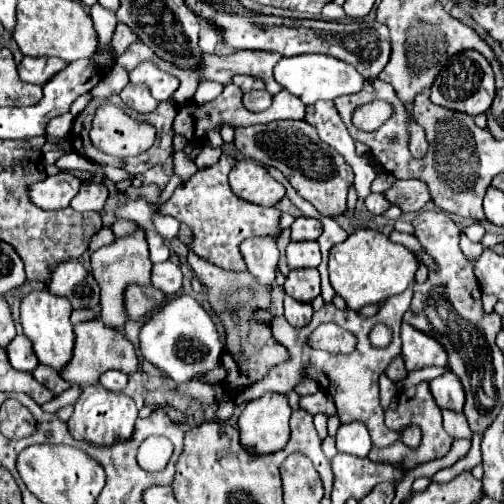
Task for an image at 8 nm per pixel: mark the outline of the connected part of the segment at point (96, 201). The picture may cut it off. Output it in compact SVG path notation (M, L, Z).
M82 184L80 192L74 196L70 206L78 212L86 212L86 210L100 212L106 198L108 198L108 188L104 184Z

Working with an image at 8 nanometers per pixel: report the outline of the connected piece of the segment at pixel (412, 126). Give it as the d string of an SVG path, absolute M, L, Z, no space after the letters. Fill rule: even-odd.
M410 120L408 124L408 134L410 134L410 140L408 140L408 150L412 156L423 156L428 150L428 142L424 138L424 130L420 128L420 124L416 124L414 120Z

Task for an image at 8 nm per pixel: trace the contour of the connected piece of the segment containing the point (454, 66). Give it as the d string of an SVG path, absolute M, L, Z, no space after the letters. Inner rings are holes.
M466 50L452 56L446 62L446 66L440 70L440 74L436 76L430 88L430 100L434 104L446 106L458 112L466 112L470 116L486 112L494 100L494 94L496 94L496 88L494 88L494 72L490 68L490 62L480 52L474 52L474 50Z

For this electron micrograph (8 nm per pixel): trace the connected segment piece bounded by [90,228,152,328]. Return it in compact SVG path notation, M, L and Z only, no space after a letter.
M136 228L132 234L124 238L116 238L108 248L98 248L92 256L92 276L100 286L100 306L102 306L102 320L104 324L112 328L122 328L126 322L126 312L124 312L124 300L122 292L128 284L138 282L138 284L148 284L150 282L150 268L152 262L148 258L148 242L146 242L146 232L142 228Z

